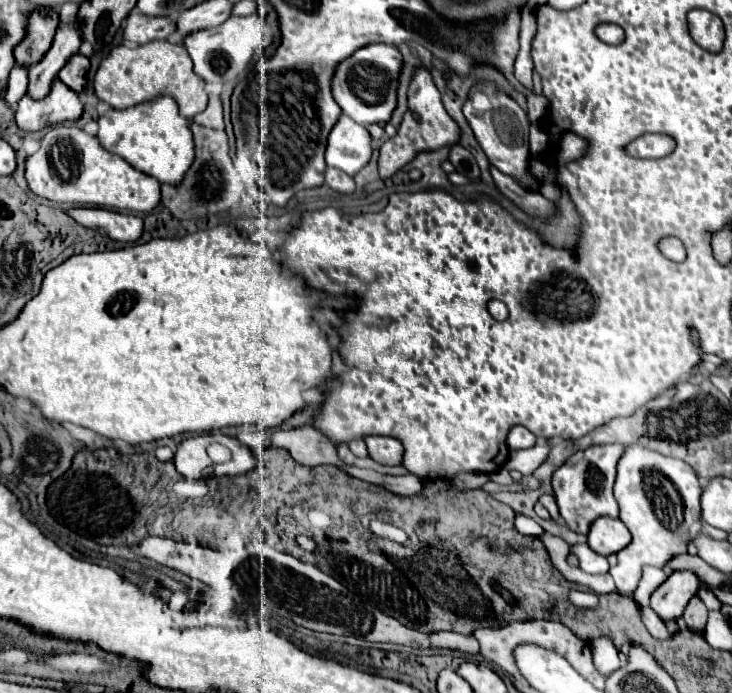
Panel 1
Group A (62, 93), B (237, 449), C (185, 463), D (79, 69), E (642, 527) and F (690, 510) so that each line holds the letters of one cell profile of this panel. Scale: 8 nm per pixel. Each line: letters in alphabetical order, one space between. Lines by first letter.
A
B C
D
E F

